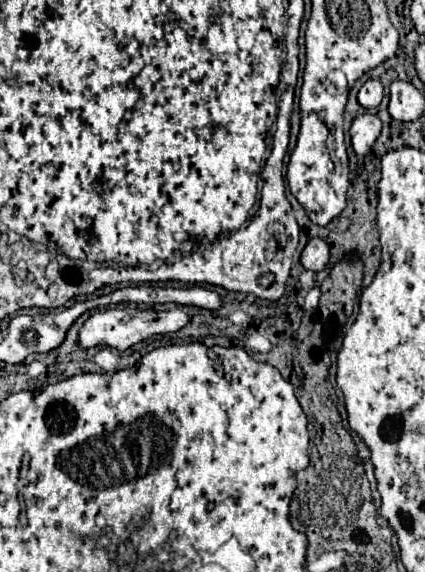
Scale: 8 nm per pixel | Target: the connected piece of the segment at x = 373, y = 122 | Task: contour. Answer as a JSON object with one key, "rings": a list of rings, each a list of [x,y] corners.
{"rings":[[[370,112],[360,114],[360,116],[352,122],[352,128],[350,128],[352,148],[354,148],[354,154],[356,154],[358,158],[364,158],[364,156],[372,150],[376,138],[380,136],[380,130],[382,130],[380,118],[374,116],[374,114],[370,114]]]}

